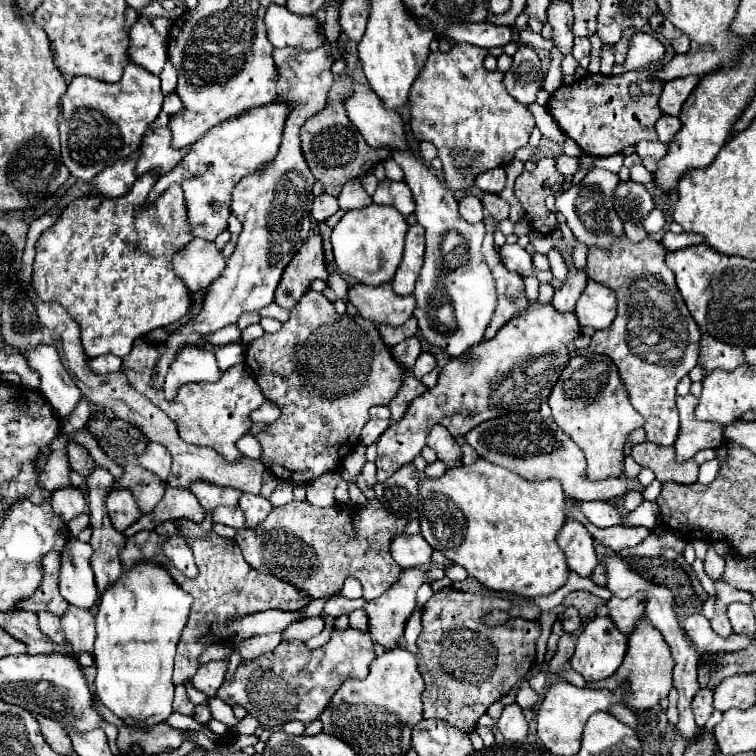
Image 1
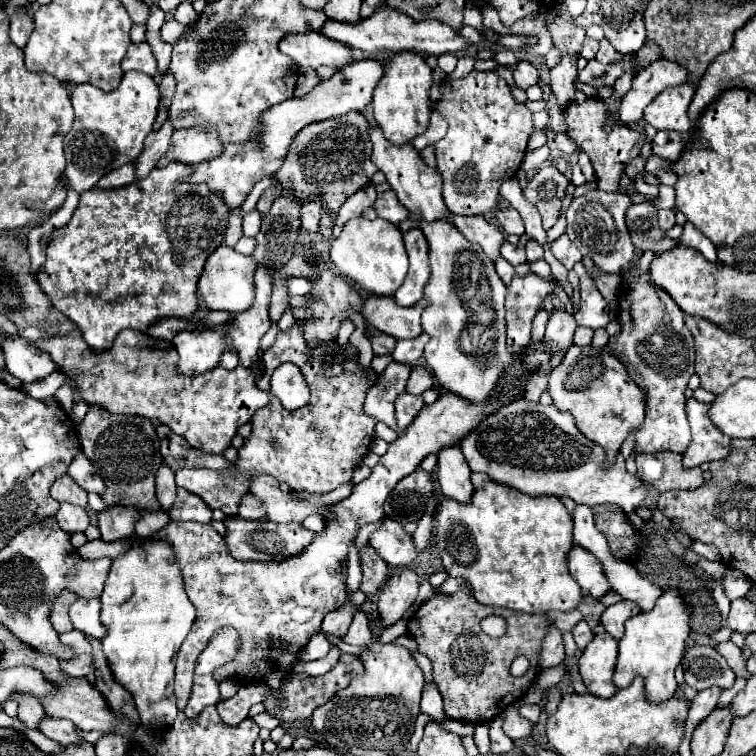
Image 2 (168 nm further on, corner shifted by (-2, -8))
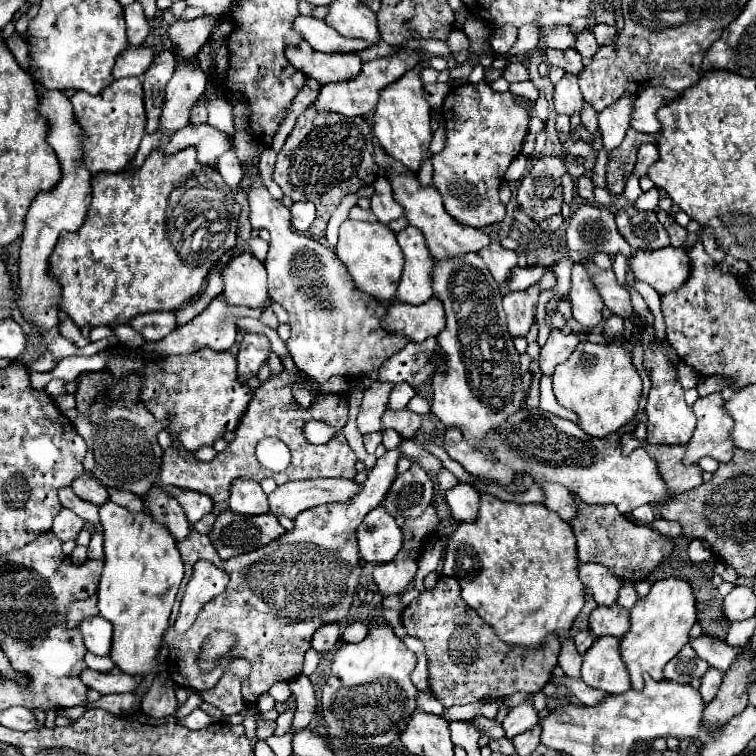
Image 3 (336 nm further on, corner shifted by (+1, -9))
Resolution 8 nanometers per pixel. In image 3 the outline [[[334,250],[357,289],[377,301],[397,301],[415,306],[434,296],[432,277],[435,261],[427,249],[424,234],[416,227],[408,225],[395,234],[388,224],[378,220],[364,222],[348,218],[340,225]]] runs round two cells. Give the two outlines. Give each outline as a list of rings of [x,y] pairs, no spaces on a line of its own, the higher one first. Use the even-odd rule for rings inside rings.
[[[348,218],[340,225],[338,242],[334,250],[358,290],[380,302],[395,301],[396,290],[402,276],[404,256],[396,234],[388,224],[380,223],[378,220],[364,222]]]
[[[408,225],[396,237],[404,256],[404,266],[395,301],[420,305],[434,296],[434,258],[430,256],[424,234],[418,228]]]

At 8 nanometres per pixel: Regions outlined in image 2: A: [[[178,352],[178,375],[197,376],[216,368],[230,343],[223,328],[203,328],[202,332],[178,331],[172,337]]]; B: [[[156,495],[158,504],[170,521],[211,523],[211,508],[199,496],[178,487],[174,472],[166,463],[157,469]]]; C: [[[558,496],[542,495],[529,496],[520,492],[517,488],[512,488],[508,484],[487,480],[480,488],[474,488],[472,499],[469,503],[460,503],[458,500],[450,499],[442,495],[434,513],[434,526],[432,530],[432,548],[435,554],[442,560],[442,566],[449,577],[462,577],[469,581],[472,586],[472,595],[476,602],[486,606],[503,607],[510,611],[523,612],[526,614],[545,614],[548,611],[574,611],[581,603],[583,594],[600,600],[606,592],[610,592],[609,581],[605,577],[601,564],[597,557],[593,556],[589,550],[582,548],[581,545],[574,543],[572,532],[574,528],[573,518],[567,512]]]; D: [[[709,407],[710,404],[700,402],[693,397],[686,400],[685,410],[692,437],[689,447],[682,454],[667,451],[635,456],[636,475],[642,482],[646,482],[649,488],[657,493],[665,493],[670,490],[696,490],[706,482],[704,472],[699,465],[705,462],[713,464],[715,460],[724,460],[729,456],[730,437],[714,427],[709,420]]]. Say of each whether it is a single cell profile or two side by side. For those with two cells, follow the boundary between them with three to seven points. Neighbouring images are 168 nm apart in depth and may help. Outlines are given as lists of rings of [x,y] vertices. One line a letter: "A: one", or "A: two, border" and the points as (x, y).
A: one
B: two, border (178, 487), (175, 490), (173, 502), (165, 512)
C: two, border (574, 543), (567, 552), (566, 566), (583, 593)
D: two, border (682, 454), (681, 462), (685, 467), (698, 467)

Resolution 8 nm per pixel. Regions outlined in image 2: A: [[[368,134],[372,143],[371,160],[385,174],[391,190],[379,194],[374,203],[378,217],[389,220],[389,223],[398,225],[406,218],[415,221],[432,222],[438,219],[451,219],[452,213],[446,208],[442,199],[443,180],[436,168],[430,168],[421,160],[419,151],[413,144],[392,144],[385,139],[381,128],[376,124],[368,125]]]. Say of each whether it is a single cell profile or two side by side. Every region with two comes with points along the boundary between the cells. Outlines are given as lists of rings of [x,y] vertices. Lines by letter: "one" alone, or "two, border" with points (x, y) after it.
A: two, border (393, 189), (398, 201), (408, 211), (408, 217)

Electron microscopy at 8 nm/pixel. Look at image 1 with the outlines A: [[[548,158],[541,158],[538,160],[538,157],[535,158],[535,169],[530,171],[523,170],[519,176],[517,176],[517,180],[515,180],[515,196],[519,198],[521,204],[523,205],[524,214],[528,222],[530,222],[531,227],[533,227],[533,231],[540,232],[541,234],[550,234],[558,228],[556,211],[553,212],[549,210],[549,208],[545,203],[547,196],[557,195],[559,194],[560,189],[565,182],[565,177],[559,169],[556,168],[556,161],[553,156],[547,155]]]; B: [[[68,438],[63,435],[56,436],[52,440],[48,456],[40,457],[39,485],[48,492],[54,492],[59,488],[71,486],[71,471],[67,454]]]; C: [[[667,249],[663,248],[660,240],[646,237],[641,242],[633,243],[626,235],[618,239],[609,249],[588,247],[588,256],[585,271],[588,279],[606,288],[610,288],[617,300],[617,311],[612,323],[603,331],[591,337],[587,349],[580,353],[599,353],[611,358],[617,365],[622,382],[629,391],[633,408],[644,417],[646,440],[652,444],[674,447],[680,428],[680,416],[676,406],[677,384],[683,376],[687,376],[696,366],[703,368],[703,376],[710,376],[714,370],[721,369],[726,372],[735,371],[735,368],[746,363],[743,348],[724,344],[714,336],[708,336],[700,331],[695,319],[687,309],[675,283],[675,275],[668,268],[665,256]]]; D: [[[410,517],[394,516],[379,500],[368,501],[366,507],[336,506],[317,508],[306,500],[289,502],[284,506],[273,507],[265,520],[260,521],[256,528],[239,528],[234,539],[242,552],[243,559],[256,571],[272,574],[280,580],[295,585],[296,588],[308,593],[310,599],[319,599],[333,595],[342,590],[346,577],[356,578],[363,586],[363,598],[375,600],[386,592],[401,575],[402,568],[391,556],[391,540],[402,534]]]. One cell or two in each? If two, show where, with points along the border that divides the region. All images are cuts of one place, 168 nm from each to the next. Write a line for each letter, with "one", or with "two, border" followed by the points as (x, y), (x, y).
A: one
B: one
C: two, border (702, 333), (698, 339), (696, 364)
D: one

